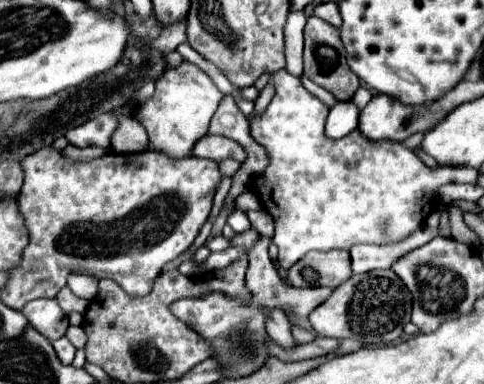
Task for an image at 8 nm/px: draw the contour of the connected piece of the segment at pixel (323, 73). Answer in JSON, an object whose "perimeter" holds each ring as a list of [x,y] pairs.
{"perimeter":[[[309,17],[307,25],[305,25],[305,53],[303,53],[303,75],[307,75],[313,83],[321,85],[323,89],[327,89],[329,93],[335,95],[335,99],[345,101],[351,99],[355,89],[359,87],[359,79],[357,75],[353,75],[353,71],[349,69],[347,61],[345,61],[345,47],[341,43],[339,37],[339,29],[335,29],[333,25],[321,21],[319,17]]]}

